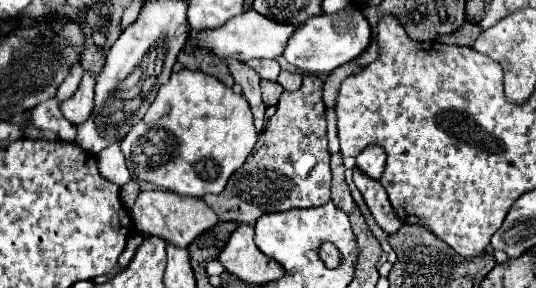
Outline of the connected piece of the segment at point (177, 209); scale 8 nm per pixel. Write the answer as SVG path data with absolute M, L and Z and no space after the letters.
M165 190L139 192L129 214L139 232L143 232L145 236L163 238L165 242L179 248L187 248L201 232L213 228L219 222L215 212L211 212L211 208L207 208L207 204L201 198L189 198L189 196L183 198Z

